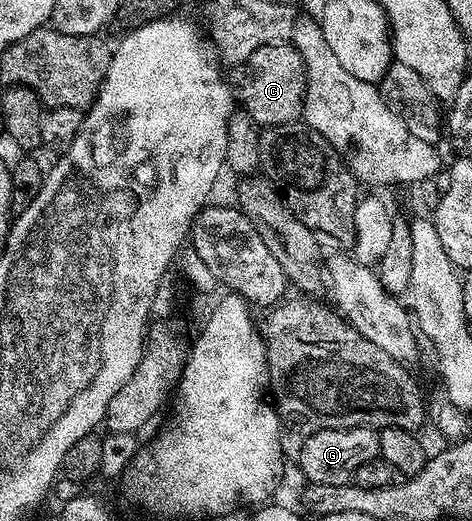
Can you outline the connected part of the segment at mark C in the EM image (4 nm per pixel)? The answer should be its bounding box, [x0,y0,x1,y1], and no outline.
[243,43,305,128]

